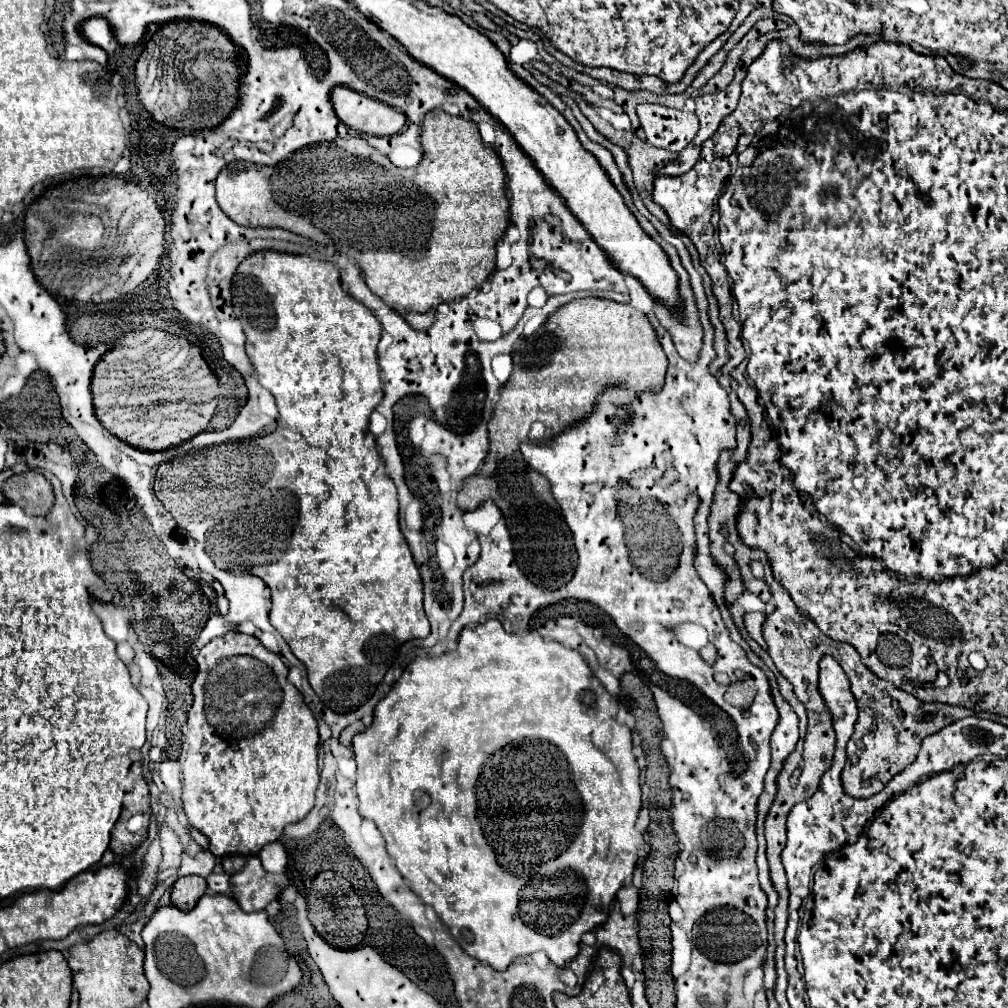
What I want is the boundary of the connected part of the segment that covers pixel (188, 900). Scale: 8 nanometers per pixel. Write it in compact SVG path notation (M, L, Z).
M182 876L172 888L172 904L182 912L188 912L196 906L200 896L206 892L206 880L202 876Z

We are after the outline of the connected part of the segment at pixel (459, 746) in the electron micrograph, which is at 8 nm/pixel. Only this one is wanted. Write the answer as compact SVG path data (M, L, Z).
M486 620L484 624L476 624L474 628L464 628L462 634L460 634L460 642L458 642L458 648L454 652L448 652L440 658L416 658L412 660L406 670L402 672L400 680L392 686L390 694L386 698L382 698L376 706L376 712L374 712L374 722L370 728L366 728L362 734L354 736L354 752L356 752L356 764L358 764L358 772L356 772L356 790L358 790L358 798L360 798L360 816L372 820L378 830L382 832L384 840L386 840L386 850L388 854L394 858L396 862L396 868L400 870L400 874L410 882L410 888L414 894L418 894L424 904L432 906L434 912L438 914L438 918L448 926L450 934L454 936L454 940L462 946L462 950L466 950L472 958L480 960L480 962L486 962L488 966L492 966L494 970L506 970L508 964L518 958L518 956L526 956L526 954L534 954L538 950L546 952L548 958L564 968L566 962L574 960L578 950L580 950L580 936L584 932L590 932L594 930L596 926L600 926L602 922L606 922L608 918L608 912L610 912L610 906L616 898L616 892L622 888L622 886L630 886L632 884L632 872L636 868L636 862L638 862L638 850L640 846L644 844L642 840L642 832L636 830L636 820L638 820L638 812L642 808L642 792L640 792L640 768L636 764L636 758L632 754L632 738L630 738L630 728L626 724L620 724L616 720L616 714L618 714L618 702L606 692L606 688L600 684L600 680L594 676L594 672L588 668L588 664L584 662L584 658L572 650L572 648L566 648L558 642L544 642L544 638L538 634L538 632L526 632L526 634L508 634L502 624L498 620Z

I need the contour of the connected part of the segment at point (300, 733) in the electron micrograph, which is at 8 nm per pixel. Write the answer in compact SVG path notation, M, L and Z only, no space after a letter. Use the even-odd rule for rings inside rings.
M226 632L224 636L218 636L210 640L198 654L198 674L192 684L192 694L194 694L194 704L188 712L188 722L186 722L186 744L188 744L188 756L184 760L184 792L182 792L182 802L186 816L194 828L198 828L210 842L210 852L214 856L252 856L262 850L264 844L274 842L282 836L282 830L286 824L300 822L312 808L314 808L314 794L318 788L318 724L316 718L312 716L310 708L304 704L302 694L286 682L288 668L284 662L270 650L262 646L262 642L256 636L246 636L240 632ZM226 656L252 656L272 668L276 672L276 684L284 692L282 702L272 716L272 720L258 732L258 736L246 736L240 740L224 740L216 736L216 730L212 724L208 724L208 718L204 712L194 712L194 710L204 710L204 680L208 680L210 672L216 668L216 664L226 658Z

